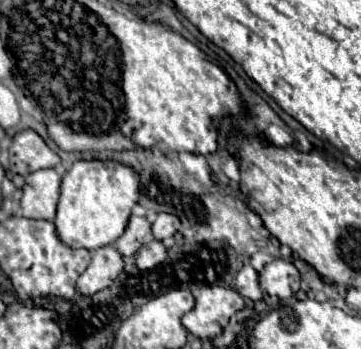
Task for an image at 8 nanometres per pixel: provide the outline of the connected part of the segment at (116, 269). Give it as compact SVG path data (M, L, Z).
M114 245L100 247L92 251L92 261L88 269L78 277L76 289L82 295L94 295L114 283L114 279L122 273L124 261L120 251L116 251Z

